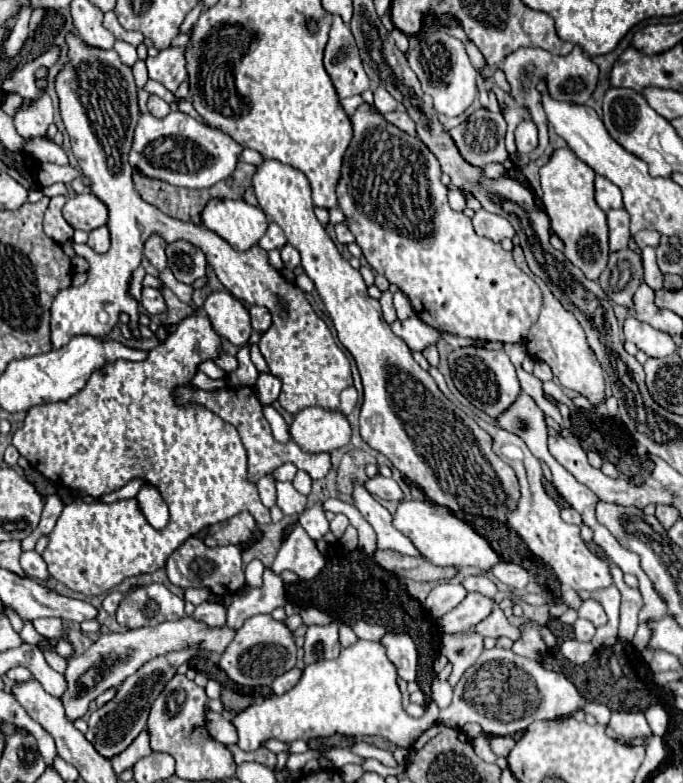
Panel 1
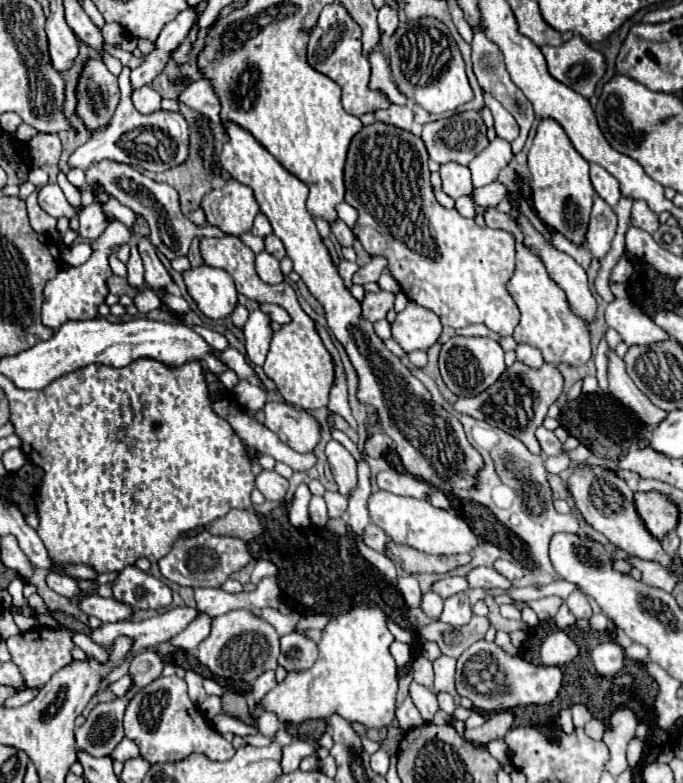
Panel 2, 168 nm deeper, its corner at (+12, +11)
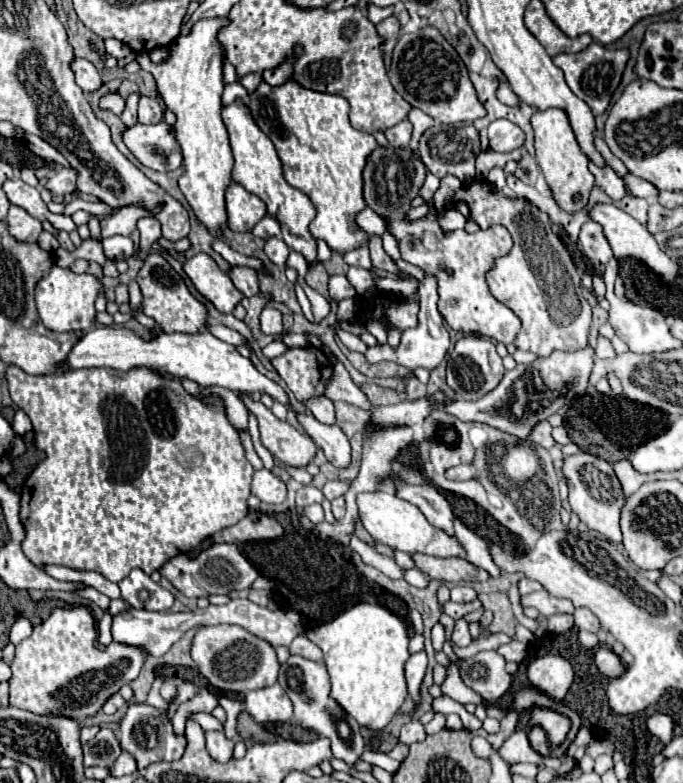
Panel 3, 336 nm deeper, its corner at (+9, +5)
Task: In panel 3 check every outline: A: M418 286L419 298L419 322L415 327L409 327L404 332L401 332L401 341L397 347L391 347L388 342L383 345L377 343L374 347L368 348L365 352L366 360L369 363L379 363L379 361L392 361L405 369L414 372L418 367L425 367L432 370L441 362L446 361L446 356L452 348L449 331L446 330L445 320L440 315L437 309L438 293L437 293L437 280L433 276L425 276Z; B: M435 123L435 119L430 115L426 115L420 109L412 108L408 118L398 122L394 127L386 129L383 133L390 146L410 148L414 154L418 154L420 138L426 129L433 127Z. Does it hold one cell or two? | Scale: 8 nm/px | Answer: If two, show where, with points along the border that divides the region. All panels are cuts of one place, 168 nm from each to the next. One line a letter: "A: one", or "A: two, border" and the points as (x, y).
A: one
B: two, border (408, 117), (412, 125), (411, 137), (408, 143), (409, 147)

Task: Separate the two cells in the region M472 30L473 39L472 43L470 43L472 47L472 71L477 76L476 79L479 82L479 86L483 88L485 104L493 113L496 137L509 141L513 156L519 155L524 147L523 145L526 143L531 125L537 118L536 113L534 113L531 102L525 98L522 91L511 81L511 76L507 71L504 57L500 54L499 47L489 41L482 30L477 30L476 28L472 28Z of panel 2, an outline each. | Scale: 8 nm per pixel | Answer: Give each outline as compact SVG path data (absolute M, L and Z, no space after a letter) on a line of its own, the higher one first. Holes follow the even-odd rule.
M472 28L472 30L473 39L472 43L470 43L472 47L472 71L474 72L474 75L477 76L476 79L479 82L479 86L483 88L484 94L491 95L491 97L494 97L495 100L499 101L499 103L513 115L516 123L518 123L520 128L519 136L516 139L513 139L513 141L510 141L510 147L513 156L519 155L524 147L523 145L526 143L531 125L537 118L536 113L534 113L531 102L525 98L522 91L520 91L515 83L511 81L511 76L507 71L504 57L500 54L499 47L496 47L495 43L489 41L482 30L477 30L476 28Z
M484 94L484 100L491 113L493 113L493 119L495 119L494 130L497 133L496 137L509 142L516 139L519 136L520 128L513 115L491 95Z

